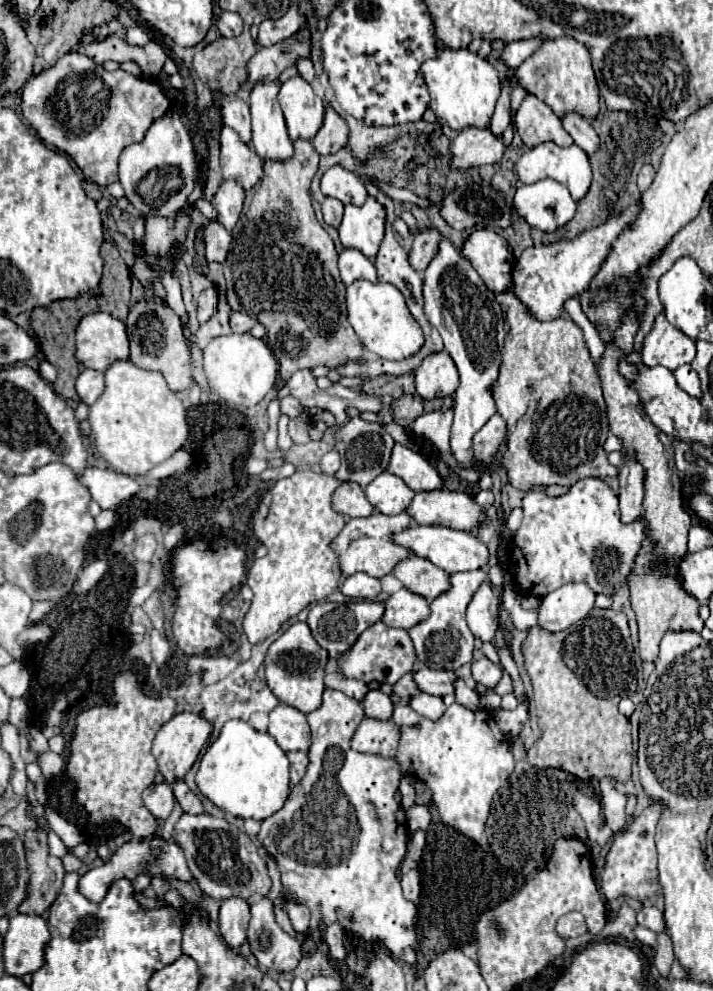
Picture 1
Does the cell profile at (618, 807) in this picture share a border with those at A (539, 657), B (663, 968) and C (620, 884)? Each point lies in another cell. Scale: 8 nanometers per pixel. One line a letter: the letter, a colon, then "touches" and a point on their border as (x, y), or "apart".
A: touches (606, 778)
B: apart
C: touches (624, 829)

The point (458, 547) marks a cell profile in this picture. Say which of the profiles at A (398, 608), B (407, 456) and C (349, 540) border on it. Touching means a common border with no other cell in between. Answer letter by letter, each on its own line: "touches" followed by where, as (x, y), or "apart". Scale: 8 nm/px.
A: apart
B: apart
C: touches (403, 545)

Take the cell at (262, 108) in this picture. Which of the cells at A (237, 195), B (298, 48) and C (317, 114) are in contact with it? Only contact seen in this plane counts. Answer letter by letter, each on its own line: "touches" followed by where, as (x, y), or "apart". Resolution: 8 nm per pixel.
A: apart
B: touches (262, 80)
C: touches (283, 114)

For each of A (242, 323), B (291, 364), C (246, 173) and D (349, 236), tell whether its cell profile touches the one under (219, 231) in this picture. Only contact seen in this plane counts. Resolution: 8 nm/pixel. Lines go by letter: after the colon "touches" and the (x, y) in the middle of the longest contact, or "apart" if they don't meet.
A: apart
B: touches (229, 248)
C: apart
D: apart

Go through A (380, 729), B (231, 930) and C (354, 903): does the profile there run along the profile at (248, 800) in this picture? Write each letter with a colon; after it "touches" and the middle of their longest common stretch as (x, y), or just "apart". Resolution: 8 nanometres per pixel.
A: apart
B: apart
C: touches (281, 806)

